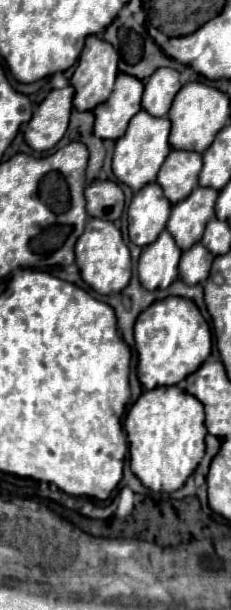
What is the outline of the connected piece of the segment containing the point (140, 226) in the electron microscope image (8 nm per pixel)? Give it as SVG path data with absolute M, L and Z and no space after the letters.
M149 184L141 188L133 196L127 210L129 240L141 248L149 246L165 230L169 212L171 212L171 204L163 196L159 184Z

